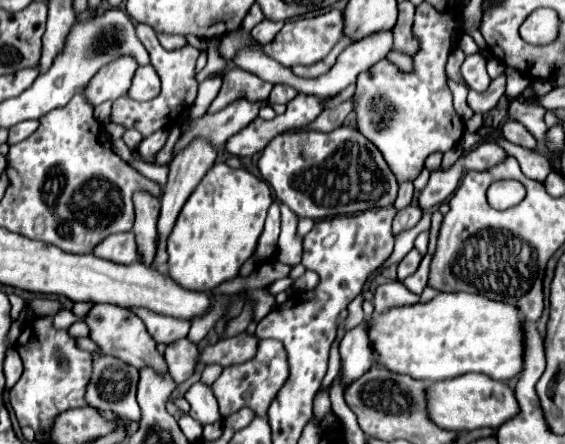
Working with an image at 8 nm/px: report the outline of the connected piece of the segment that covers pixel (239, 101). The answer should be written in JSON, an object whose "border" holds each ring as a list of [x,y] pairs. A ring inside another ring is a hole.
{"border":[[[242,96],[242,98],[236,98],[234,102],[230,102],[222,110],[194,120],[190,124],[190,130],[186,132],[186,136],[182,140],[178,140],[174,154],[180,148],[184,148],[188,144],[188,140],[192,140],[192,136],[208,136],[208,140],[212,140],[212,144],[216,144],[218,150],[224,150],[226,140],[232,134],[246,128],[254,118],[258,118],[260,108],[264,108],[266,104],[268,104],[268,100],[248,100]]]}

